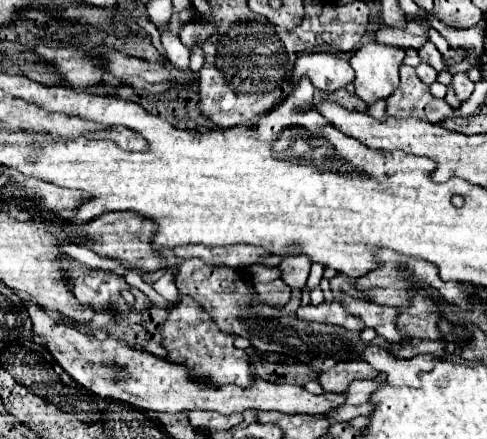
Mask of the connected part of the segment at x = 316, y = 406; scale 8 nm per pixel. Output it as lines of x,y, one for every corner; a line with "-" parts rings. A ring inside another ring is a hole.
34,309
32,313
32,325
34,333
44,339
44,347
52,353
52,357
60,363
60,367
70,373
80,385
86,389
98,393
100,397
114,397
118,401
124,401
136,409
144,411
190,411
190,409
208,409
218,411
222,415
240,413
246,409
274,409
282,413
306,413
306,415
324,415
326,411
338,407
344,403
344,395
336,393
322,393
312,395
304,387
288,385
288,383
268,383
262,379
256,379
252,387
206,387
198,385
188,377
188,371
178,365
170,363
166,359
160,359
148,351
126,347
120,341
112,337
104,339
92,339
90,333
84,333
76,329
74,325
62,325
56,323
46,311

